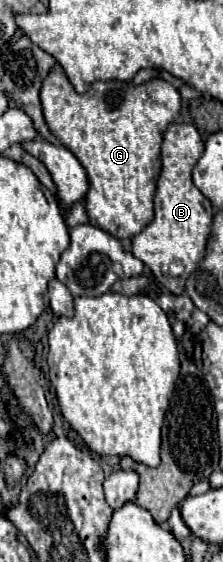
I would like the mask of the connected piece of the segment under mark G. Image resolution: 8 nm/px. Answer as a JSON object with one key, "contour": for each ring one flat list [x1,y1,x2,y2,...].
{"contour":[[56,65,42,83,40,101,50,131,86,169,90,187,84,203,90,223,116,235,116,239,138,235,154,219,152,197,162,167,162,135,180,113,180,93,176,87,162,79,146,85,96,81,90,93,78,95,64,71]]}

